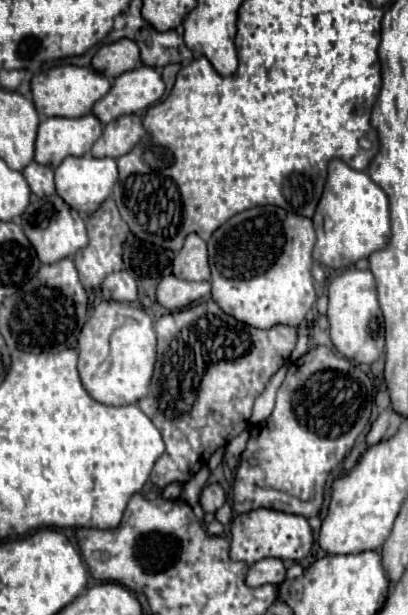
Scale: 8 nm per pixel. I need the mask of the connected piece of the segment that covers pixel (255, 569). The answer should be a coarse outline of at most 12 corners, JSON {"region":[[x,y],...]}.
{"region":[[264,558],[248,568],[246,584],[282,584],[282,560]]}

